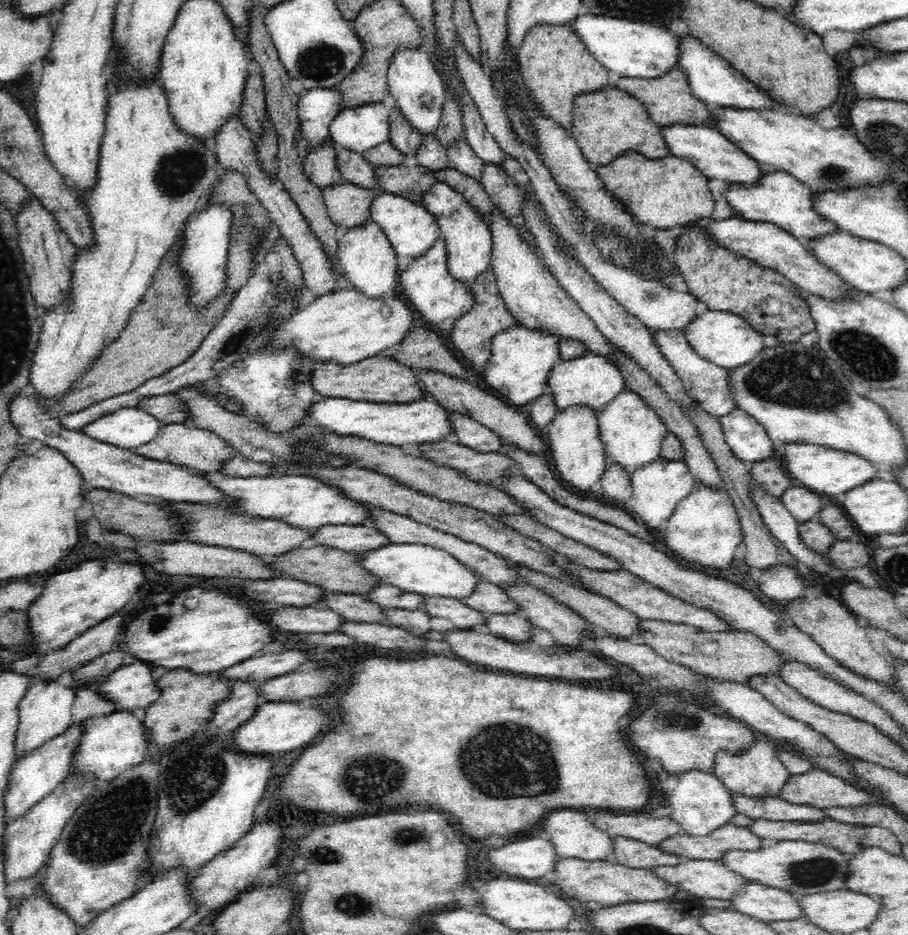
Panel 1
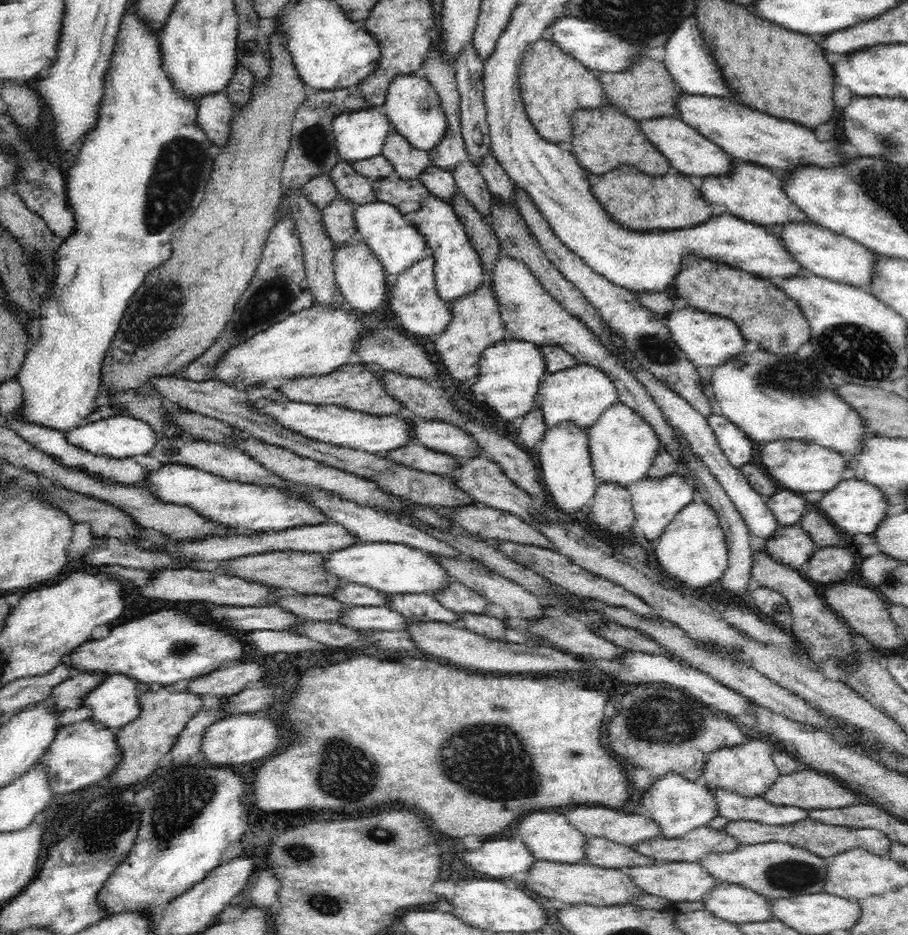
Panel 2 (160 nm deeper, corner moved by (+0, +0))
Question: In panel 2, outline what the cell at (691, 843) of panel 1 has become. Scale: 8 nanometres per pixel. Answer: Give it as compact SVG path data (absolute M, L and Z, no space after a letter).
M706 826L694 829L680 838L658 836L632 847L656 861L698 862L710 853L732 852L740 845L728 832Z

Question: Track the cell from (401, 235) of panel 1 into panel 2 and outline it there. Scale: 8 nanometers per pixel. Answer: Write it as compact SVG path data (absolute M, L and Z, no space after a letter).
M372 201L369 204L356 205L354 212L356 223L356 237L365 241L374 250L374 256L384 265L388 277L392 278L404 272L412 264L423 260L429 252L426 238L422 237L417 226L408 220L406 214L398 210L397 206L390 205L385 201Z

